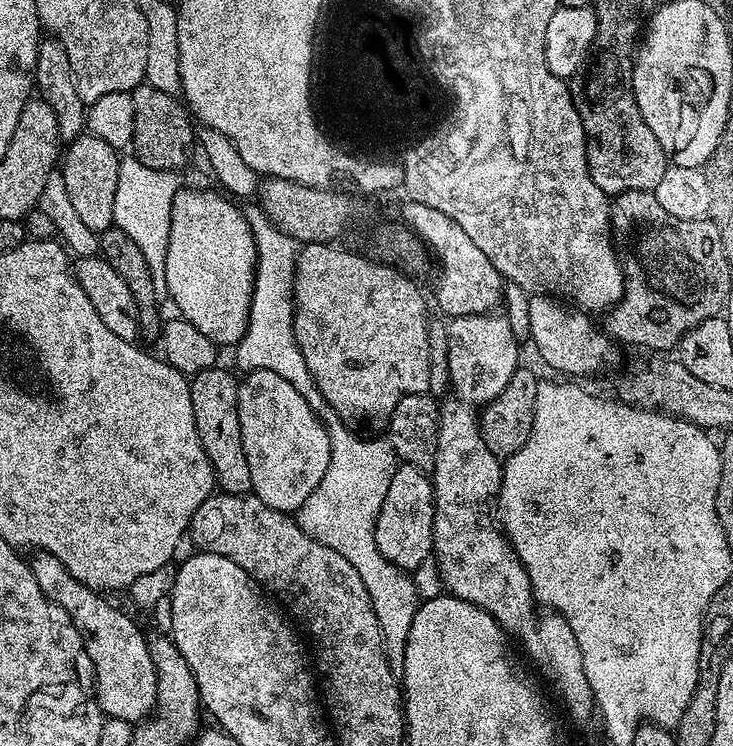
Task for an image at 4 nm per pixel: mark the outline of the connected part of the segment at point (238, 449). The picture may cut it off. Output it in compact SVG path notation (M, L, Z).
M223 366L207 368L191 377L188 385L192 403L192 422L198 430L202 450L210 458L221 493L239 496L249 487L250 462L246 462L246 450L242 446L242 426L238 422L237 377L232 377Z

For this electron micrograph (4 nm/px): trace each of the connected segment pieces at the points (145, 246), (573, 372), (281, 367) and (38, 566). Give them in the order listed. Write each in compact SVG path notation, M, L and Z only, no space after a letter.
M130 156L120 163L118 170L118 191L114 194L113 225L121 228L142 250L142 258L146 258L146 266L150 266L150 278L154 278L154 290L157 297L168 296L166 286L166 250L170 238L170 222L172 221L172 203L176 193L182 187L177 173L172 170L151 168L139 159Z
M536 294L529 300L532 301L528 304L528 328L532 331L532 340L536 343L541 358L556 371L553 373L563 374L568 378L588 376L591 372L598 371L611 358L613 341L597 325L597 329L592 325L591 315L547 294Z
M254 204L252 208L246 208L243 211L243 217L251 228L251 234L255 238L256 244L256 274L252 290L251 312L248 315L247 330L244 336L237 344L236 360L244 372L254 369L271 370L274 374L286 378L302 398L306 398L306 403L310 405L310 410L318 414L321 422L328 427L330 434L330 466L322 478L320 485L306 498L306 502L301 506L298 513L298 523L302 531L310 538L317 540L319 544L330 546L332 552L342 554L350 566L362 578L362 586L366 586L366 594L374 606L374 614L378 618L380 633L384 636L384 653L388 655L388 662L393 669L400 670L404 666L404 647L406 638L410 634L410 622L414 622L414 614L421 606L421 598L416 593L416 587L412 581L411 575L405 569L394 566L382 554L376 545L374 530L376 529L376 519L382 510L382 502L386 498L386 490L390 490L390 478L394 478L398 467L398 457L396 451L392 449L392 444L386 438L380 440L367 440L367 435L353 430L341 420L340 416L322 398L310 370L306 370L306 362L296 345L296 339L293 334L293 314L295 305L292 298L293 278L296 274L296 253L298 251L297 241L291 236L278 230L271 219L259 205Z
M41 551L31 557L30 567L32 573L36 575L36 580L40 584L42 594L53 604L62 606L66 614L72 619L72 624L84 637L84 649L92 663L92 674L94 677L94 699L100 705L101 713L105 717L114 720L126 720L129 722L143 722L153 715L156 707L156 671L152 661L152 651L148 648L146 636L140 633L140 628L124 612L119 612L111 604L107 595L95 592L93 588L87 588L82 582L75 580L49 552Z

